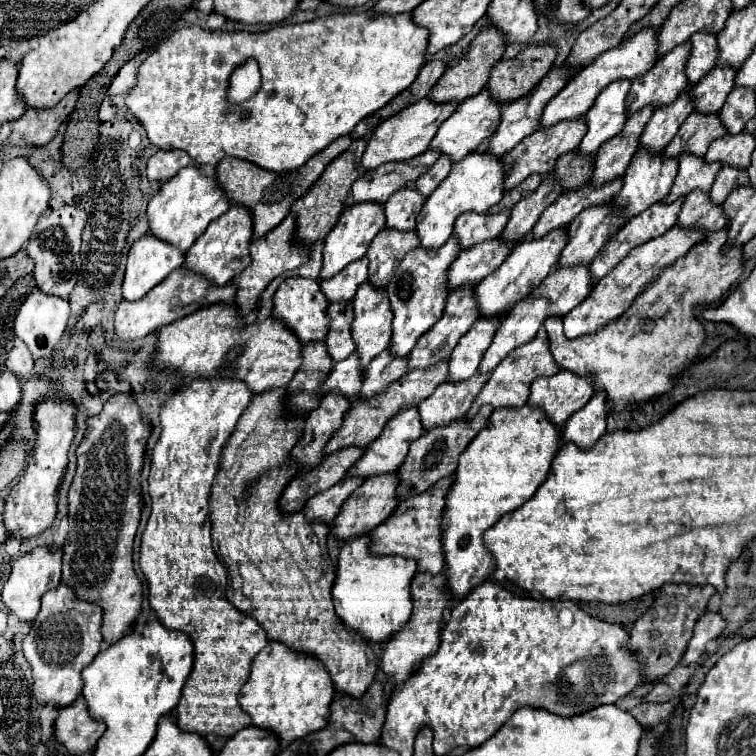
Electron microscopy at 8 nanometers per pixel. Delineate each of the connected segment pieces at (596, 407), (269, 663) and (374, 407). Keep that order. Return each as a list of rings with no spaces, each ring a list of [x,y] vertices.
[[[597,392],[579,412],[575,412],[563,426],[563,442],[573,442],[577,448],[593,448],[599,436],[605,434],[605,394]]]
[[[269,642],[251,662],[251,676],[239,692],[239,704],[251,716],[253,726],[273,732],[285,748],[295,738],[327,726],[333,696],[333,682],[317,658],[295,654],[281,642]]]
[[[447,362],[439,364],[437,368],[429,368],[429,370],[413,370],[407,372],[405,376],[399,378],[399,382],[395,382],[389,390],[385,390],[383,394],[377,394],[373,398],[367,400],[359,400],[351,406],[351,410],[345,414],[341,428],[329,438],[327,446],[325,446],[325,454],[333,454],[341,448],[349,448],[349,446],[359,446],[365,448],[367,444],[371,444],[375,438],[379,438],[379,434],[383,432],[385,424],[391,420],[391,416],[395,416],[401,408],[411,408],[411,406],[419,406],[419,402],[423,402],[427,396],[433,394],[433,390],[443,384],[447,380]]]

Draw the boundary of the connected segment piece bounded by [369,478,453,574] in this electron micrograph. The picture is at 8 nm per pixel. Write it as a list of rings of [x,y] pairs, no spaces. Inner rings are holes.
[[[441,478],[431,490],[399,502],[399,506],[393,510],[393,514],[379,524],[371,532],[371,542],[369,548],[377,556],[405,556],[417,560],[417,572],[429,572],[429,574],[439,574],[445,566],[443,562],[443,550],[441,550],[441,534],[439,534],[439,520],[445,508],[445,494],[451,486],[453,478]]]

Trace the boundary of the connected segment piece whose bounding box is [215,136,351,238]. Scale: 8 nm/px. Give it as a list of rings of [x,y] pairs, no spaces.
[[[349,136],[337,138],[335,142],[331,142],[331,146],[327,146],[327,150],[321,150],[319,154],[315,154],[299,170],[289,170],[289,172],[269,172],[269,170],[255,166],[253,162],[241,160],[241,158],[223,158],[215,168],[215,178],[217,178],[219,186],[225,190],[231,204],[243,206],[251,212],[253,238],[261,238],[269,230],[273,230],[277,224],[281,224],[281,220],[289,214],[291,204],[295,200],[299,200],[313,186],[313,182],[323,174],[325,166],[333,158],[337,158],[341,152],[345,152],[349,148],[349,144],[351,144]]]

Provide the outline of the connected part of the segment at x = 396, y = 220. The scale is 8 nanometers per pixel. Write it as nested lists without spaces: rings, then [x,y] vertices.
[[[403,188],[385,202],[385,226],[395,230],[415,230],[415,218],[425,198],[413,190]]]

